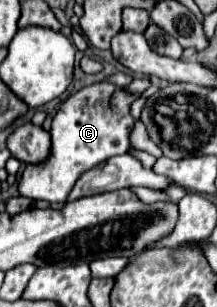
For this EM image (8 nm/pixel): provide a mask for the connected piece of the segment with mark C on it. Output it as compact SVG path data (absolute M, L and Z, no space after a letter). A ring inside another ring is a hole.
M94 83L80 89L76 95L70 95L58 109L52 119L52 147L50 159L38 167L26 165L18 191L28 199L46 199L50 203L64 203L74 181L88 169L106 161L108 157L122 155L130 149L128 133L134 125L130 117L130 103L138 95L130 95L120 87L110 83Z

